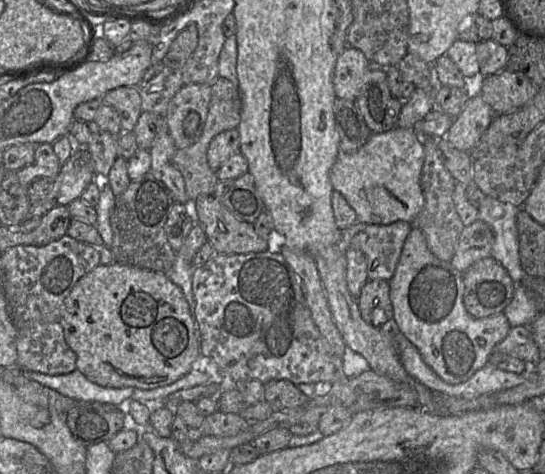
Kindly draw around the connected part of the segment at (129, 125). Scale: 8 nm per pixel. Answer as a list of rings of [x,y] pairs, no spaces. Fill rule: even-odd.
[[[119,87],[107,92],[101,99],[103,105],[113,107],[120,115],[121,132],[133,132],[141,115],[141,96],[135,87]]]

